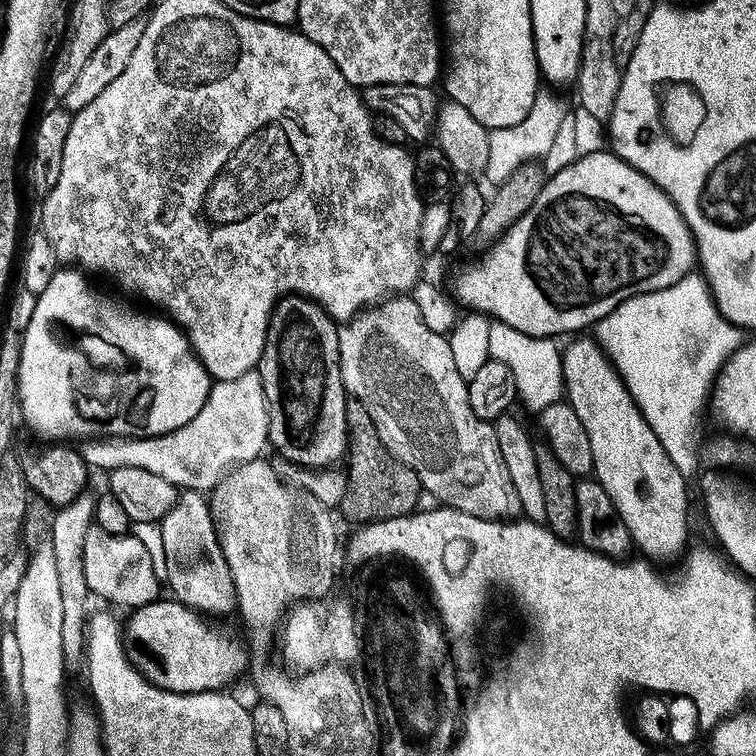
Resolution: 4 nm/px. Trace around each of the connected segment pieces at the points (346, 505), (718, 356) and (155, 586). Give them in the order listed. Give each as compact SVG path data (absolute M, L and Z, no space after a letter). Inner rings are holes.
M349 399L346 406L346 418L352 422L348 429L348 450L346 453L346 473L352 477L352 488L346 488L348 500L341 500L338 507L340 513L352 523L359 526L374 520L389 520L395 516L408 516L417 511L416 504L422 497L422 489L418 474L402 462L398 462L386 450L381 441L376 444L378 430L362 402ZM388 500L388 504L384 504ZM396 500L396 504L392 504Z
M689 274L674 286L627 299L595 325L594 336L624 379L650 430L658 434L670 462L684 477L695 477L702 468L702 444L696 441L700 415L706 412L717 374L742 343L741 329L716 309L708 281L703 275Z
M95 524L90 527L90 529L88 530L88 534L86 534L86 542L84 542L84 572L88 589L95 597L96 595L98 595L108 602L112 602L118 606L126 607L126 610L140 608L142 607L142 605L149 604L150 602L159 599L159 596L161 595L160 584L162 588L162 582L161 579L160 582L158 580L158 574L156 572L154 564L156 564L156 558L150 554L149 550L147 550L146 544L141 537L137 536L136 538L134 537L134 534L127 534L122 536L112 535L106 532L106 530L102 530L102 528Z

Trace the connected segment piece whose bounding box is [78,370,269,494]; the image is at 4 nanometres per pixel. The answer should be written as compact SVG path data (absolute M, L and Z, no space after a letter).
M259 371L213 383L202 409L189 423L166 435L90 438L79 454L91 469L144 469L180 490L209 493L225 473L239 464L261 457L268 446L269 414Z

